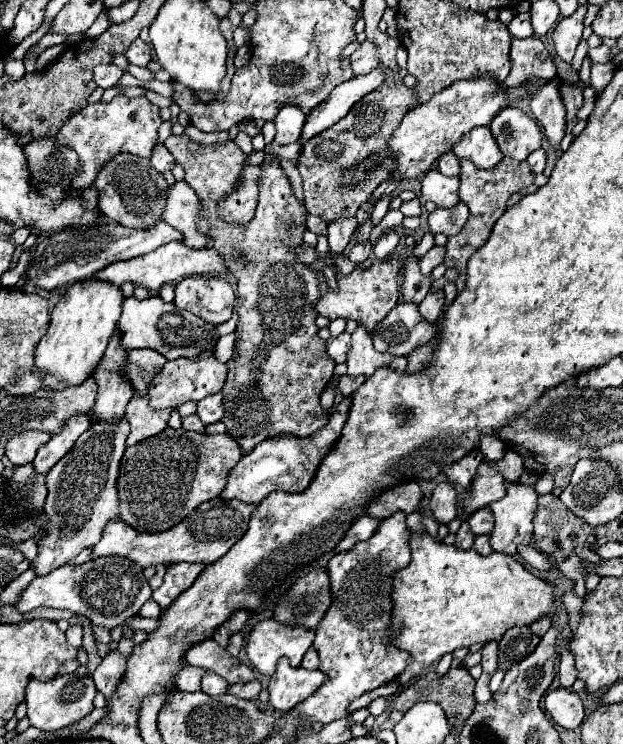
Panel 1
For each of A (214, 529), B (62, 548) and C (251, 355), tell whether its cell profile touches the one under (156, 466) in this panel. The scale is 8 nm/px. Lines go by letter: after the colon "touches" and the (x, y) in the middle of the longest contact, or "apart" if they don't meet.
A: touches (169, 528)
B: touches (116, 483)
C: touches (236, 441)

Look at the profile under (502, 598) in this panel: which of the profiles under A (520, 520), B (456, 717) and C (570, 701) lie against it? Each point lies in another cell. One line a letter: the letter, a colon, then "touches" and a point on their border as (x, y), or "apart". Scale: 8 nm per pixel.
A: touches (504, 553)
B: touches (418, 677)
C: apart

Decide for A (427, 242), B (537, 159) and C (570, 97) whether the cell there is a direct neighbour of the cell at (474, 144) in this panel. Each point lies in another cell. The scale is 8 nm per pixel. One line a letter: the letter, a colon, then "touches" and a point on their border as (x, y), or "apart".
A: apart
B: apart
C: apart

